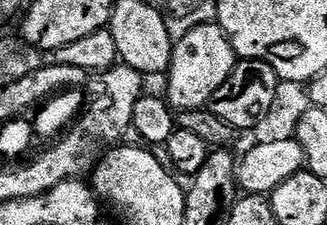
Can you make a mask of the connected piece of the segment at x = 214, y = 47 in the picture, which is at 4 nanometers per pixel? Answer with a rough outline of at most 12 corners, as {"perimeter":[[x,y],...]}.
{"perimeter":[[219,24],[172,46],[166,100],[203,109],[238,60]]}

